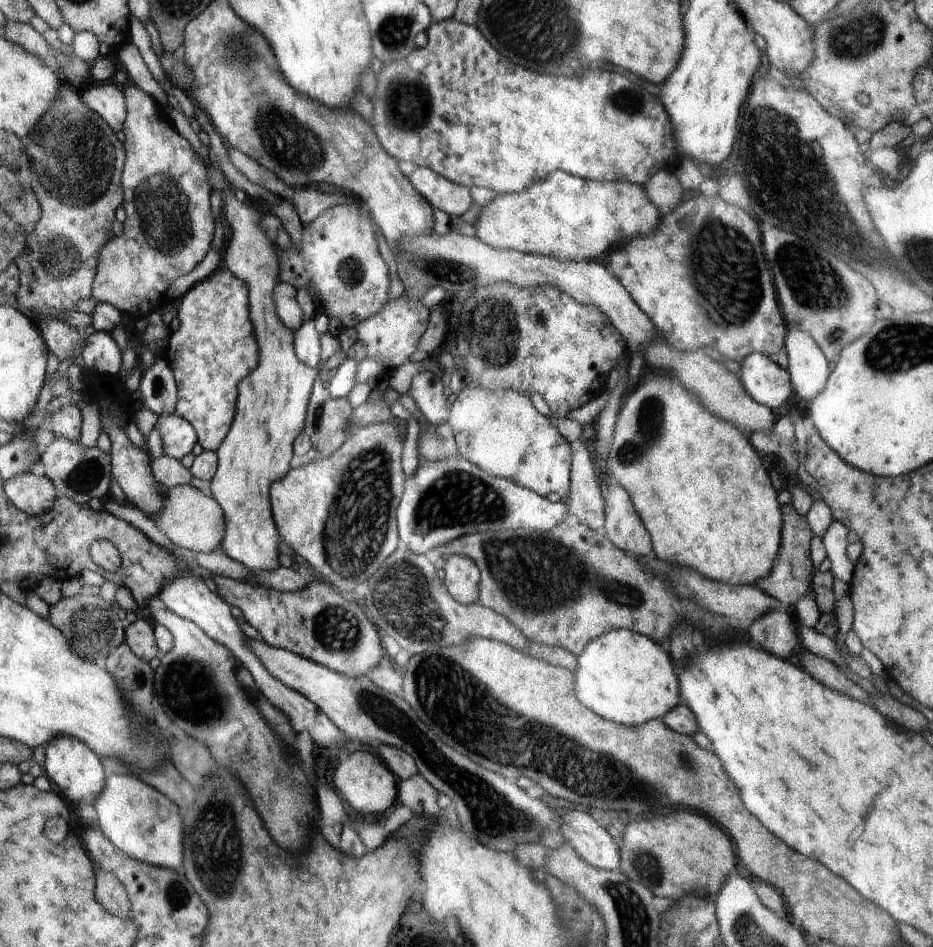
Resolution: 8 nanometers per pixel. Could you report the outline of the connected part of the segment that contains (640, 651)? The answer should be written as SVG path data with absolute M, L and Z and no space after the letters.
M614 629L590 641L577 656L575 696L592 712L616 724L640 726L663 716L681 702L673 660L660 644L642 633Z

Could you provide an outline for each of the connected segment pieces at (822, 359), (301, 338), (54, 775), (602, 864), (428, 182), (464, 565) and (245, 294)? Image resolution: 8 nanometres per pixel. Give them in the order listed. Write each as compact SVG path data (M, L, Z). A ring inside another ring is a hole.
M786 326L783 342L793 390L809 404L829 378L828 361L808 331Z
M314 317L304 320L303 325L294 333L293 347L298 360L306 366L319 367L321 342L316 327L314 327Z
M69 736L54 739L52 743L47 744L45 751L46 760L43 770L46 777L60 788L60 792L70 802L84 800L86 804L94 805L101 792L105 790L105 780L107 779L97 753L86 743Z
M559 809L559 813L562 816L560 833L584 862L607 871L621 868L618 846L590 812Z
M417 166L407 178L433 209L444 210L450 217L461 217L475 205L468 187L441 177L431 168Z
M460 555L450 557L446 560L442 578L450 596L460 604L469 605L479 599L481 574L472 559Z
M224 266L208 278L196 283L180 300L180 328L168 336L165 360L172 369L177 387L176 414L185 417L197 431L198 443L204 451L217 451L234 420L237 384L256 368L259 348L249 316L249 288Z

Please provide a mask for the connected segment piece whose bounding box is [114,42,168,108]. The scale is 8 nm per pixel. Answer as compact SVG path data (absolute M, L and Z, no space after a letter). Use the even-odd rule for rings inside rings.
M126 42L114 51L117 58L120 58L121 68L128 74L129 84L141 88L147 95L150 95L158 105L168 106L168 98L161 84L152 77L136 45Z

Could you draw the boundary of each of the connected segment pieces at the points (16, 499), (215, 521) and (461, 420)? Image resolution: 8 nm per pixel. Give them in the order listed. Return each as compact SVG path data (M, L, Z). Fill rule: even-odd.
M28 472L5 482L5 493L13 504L30 516L40 516L53 506L57 491L46 476Z
M178 485L167 490L167 503L162 512L150 517L156 526L180 548L211 553L221 551L225 538L225 515L221 505L212 496L206 496L191 485Z
M468 383L457 394L458 397L449 408L448 424L460 454L472 464L480 466L492 476L511 480L514 484L529 488L541 497L558 494L562 500L569 494L571 485L571 462L573 450L555 427L553 419L542 415L530 401L529 394L514 390L498 389L493 391Z

